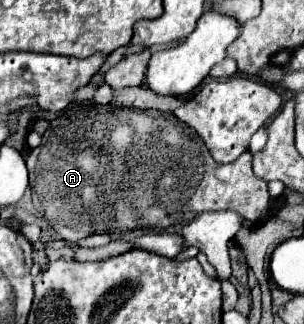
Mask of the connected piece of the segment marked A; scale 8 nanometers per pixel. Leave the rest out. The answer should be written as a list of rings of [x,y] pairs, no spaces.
[[[72,103],[64,113],[58,113],[56,119],[50,121],[50,127],[42,137],[42,143],[36,149],[32,149],[32,153],[28,155],[28,171],[30,171],[30,189],[32,189],[34,209],[48,219],[52,229],[56,233],[60,233],[60,237],[64,241],[70,241],[70,243],[76,243],[76,241],[80,241],[88,235],[94,235],[94,233],[122,235],[122,233],[128,233],[128,231],[134,231],[134,229],[168,229],[172,225],[184,225],[192,217],[196,217],[204,211],[226,211],[226,209],[230,209],[230,211],[236,211],[238,215],[242,215],[248,221],[258,221],[270,207],[268,183],[254,175],[250,151],[242,153],[236,161],[232,161],[228,165],[216,163],[212,159],[208,147],[204,145],[204,141],[198,137],[198,133],[194,133],[190,127],[186,127],[186,123],[178,121],[172,113],[162,113],[162,111],[154,111],[154,109],[142,111],[142,109],[112,107],[112,105],[98,105],[98,103]]]

